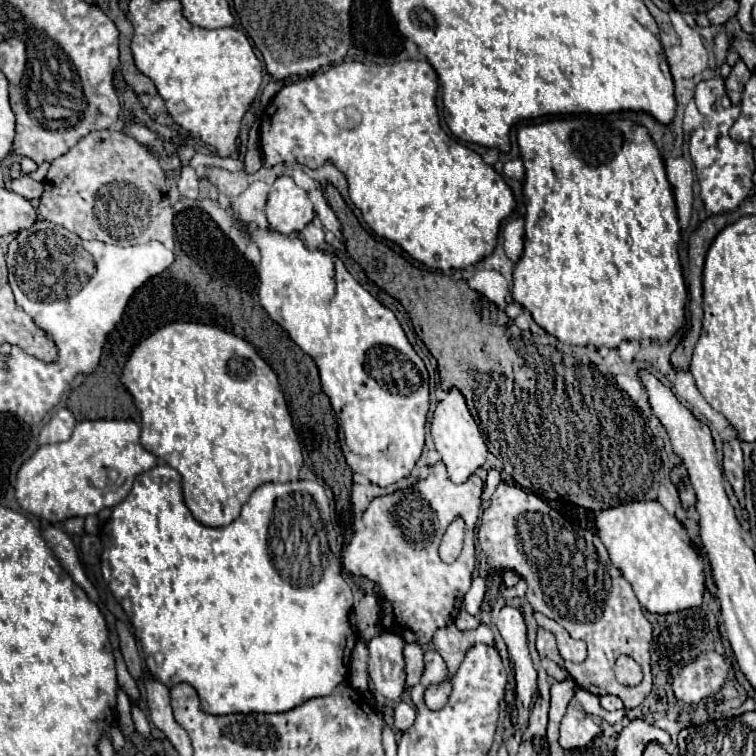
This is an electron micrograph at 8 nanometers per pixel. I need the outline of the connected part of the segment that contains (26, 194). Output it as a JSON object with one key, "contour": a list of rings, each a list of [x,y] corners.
{"contour":[[[23,174],[21,178],[17,178],[17,180],[11,182],[11,190],[15,194],[21,194],[27,200],[37,200],[43,194],[43,184],[35,182],[35,180],[31,180],[29,176]]]}

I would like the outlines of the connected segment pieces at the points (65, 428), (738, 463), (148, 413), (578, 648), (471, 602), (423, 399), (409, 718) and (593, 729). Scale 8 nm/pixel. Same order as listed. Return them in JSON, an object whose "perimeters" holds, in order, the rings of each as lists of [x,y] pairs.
{"perimeters":[[[[59,408],[51,416],[51,420],[43,426],[43,430],[39,434],[39,444],[55,444],[55,442],[69,440],[73,428],[75,428],[73,414],[67,408]]],[[[729,440],[723,442],[723,472],[729,480],[729,484],[733,486],[733,492],[739,500],[739,504],[745,502],[745,492],[743,492],[743,480],[745,480],[745,472],[743,472],[743,452],[741,452],[741,442],[739,440]]],[[[197,322],[167,324],[131,352],[121,382],[141,410],[143,448],[183,476],[185,504],[203,526],[231,524],[255,488],[267,482],[291,482],[299,476],[303,454],[279,380],[243,338]]],[[[533,612],[533,616],[535,616],[535,620],[537,620],[539,626],[543,626],[543,628],[547,628],[547,630],[551,630],[555,634],[555,638],[559,642],[559,654],[561,654],[563,660],[583,662],[587,658],[585,644],[581,640],[571,640],[571,636],[567,636],[567,630],[561,624],[557,624],[555,620],[547,618],[541,612]]],[[[475,578],[469,592],[465,594],[465,600],[463,600],[463,608],[469,612],[469,614],[477,614],[479,608],[481,608],[481,602],[483,602],[483,596],[485,596],[485,590],[487,590],[487,584],[483,578]]],[[[255,230],[251,236],[261,250],[261,262],[257,266],[261,306],[271,320],[275,320],[291,340],[315,360],[323,392],[337,412],[341,450],[349,468],[367,476],[381,488],[409,476],[425,446],[429,374],[423,360],[409,344],[399,320],[347,272],[337,256],[323,250],[309,250],[299,238],[289,238],[279,232]]],[[[399,702],[395,706],[395,726],[399,730],[407,730],[415,722],[415,708],[411,704]]],[[[569,706],[561,720],[561,736],[559,744],[563,748],[585,748],[593,742],[595,736],[601,736],[603,730],[587,716],[585,712]]]]}

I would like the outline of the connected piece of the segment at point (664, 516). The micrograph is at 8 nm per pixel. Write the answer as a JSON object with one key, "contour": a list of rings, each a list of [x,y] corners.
{"contour":[[[657,500],[603,510],[597,514],[597,530],[611,562],[621,570],[647,612],[675,614],[703,604],[705,562],[689,540],[683,524]]]}

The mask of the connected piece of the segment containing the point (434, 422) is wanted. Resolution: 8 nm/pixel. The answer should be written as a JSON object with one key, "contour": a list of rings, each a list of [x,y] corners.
{"contour":[[[451,388],[447,392],[445,400],[441,400],[437,404],[433,418],[431,418],[431,438],[435,442],[437,452],[441,454],[443,464],[447,466],[449,478],[457,484],[467,480],[487,460],[487,444],[485,444],[485,440],[479,432],[479,426],[475,424],[471,412],[463,400],[463,394],[457,388]]]}

